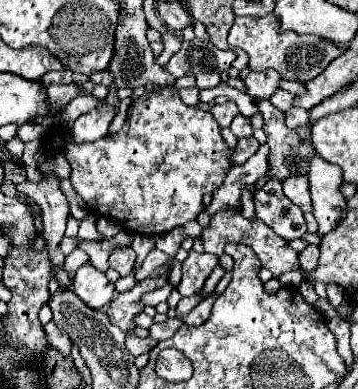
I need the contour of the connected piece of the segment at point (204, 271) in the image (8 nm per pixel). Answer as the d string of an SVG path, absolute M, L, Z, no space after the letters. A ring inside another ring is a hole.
M191 249L189 257L183 261L183 279L179 285L179 293L183 297L191 297L193 293L197 293L203 287L205 279L211 275L217 261L219 259L215 255L197 253Z

